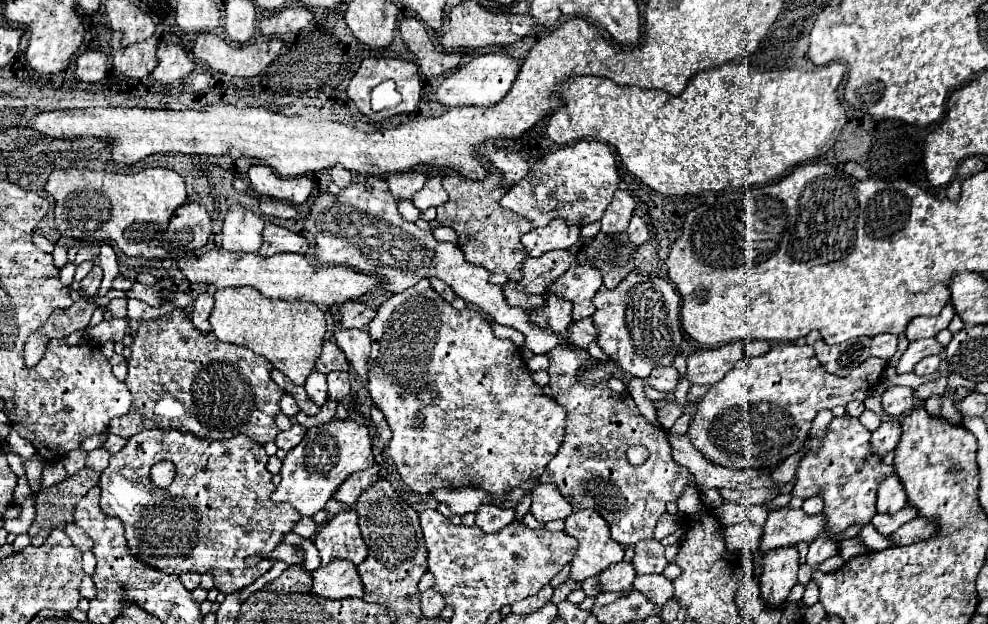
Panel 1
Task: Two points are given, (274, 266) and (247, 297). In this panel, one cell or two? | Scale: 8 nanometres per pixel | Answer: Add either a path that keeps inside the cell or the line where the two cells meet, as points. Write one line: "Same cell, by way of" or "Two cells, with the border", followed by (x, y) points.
Two cells, with the border (215, 289), (251, 286), (259, 290), (266, 298), (280, 299), (288, 302), (313, 302), (324, 309)

